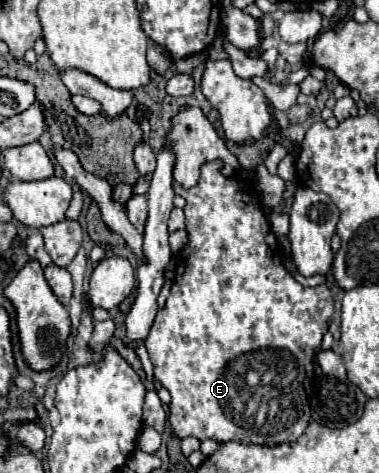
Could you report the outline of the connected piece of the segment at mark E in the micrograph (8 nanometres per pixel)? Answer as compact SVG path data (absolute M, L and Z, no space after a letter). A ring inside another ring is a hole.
M214 161L214 163L206 163L202 167L202 175L196 187L192 189L182 189L180 185L174 185L174 191L178 195L182 195L186 199L186 231L188 231L188 243L186 247L178 253L176 257L176 277L174 277L174 285L172 285L172 293L166 301L166 307L162 311L158 311L150 333L146 337L146 349L150 353L152 365L154 365L154 377L162 383L162 387L166 387L172 395L172 403L170 403L170 425L172 431L184 439L184 437L196 437L196 439L214 439L218 443L222 441L240 441L240 443L256 443L256 445L278 445L278 443L286 443L286 441L296 441L304 429L308 427L310 421L310 403L308 403L308 393L306 393L306 383L312 379L314 375L314 365L312 359L316 355L316 349L320 349L322 343L322 335L328 329L328 321L330 315L334 313L334 299L330 289L322 283L318 287L302 287L298 281L294 281L294 277L286 271L286 267L282 265L282 259L278 255L278 241L276 235L272 233L266 215L262 213L260 207L260 195L256 191L238 191L238 181L232 177L224 177L220 173L222 163Z

